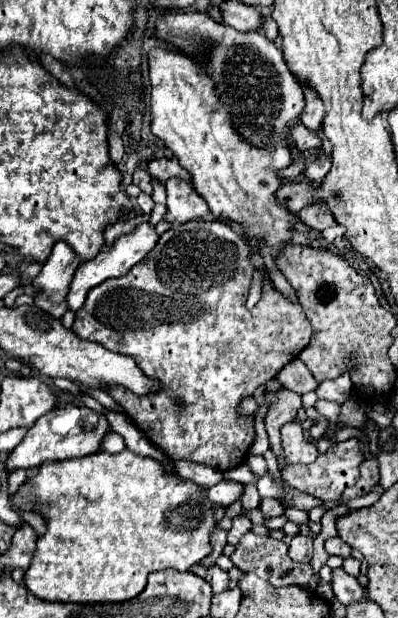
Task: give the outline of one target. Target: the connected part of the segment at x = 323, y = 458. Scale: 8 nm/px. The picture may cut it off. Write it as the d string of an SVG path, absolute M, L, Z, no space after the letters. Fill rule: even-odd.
M350 438L344 442L333 443L327 453L320 453L309 465L287 465L287 469L281 471L283 481L301 491L309 493L313 497L319 497L323 501L335 501L341 497L341 493L351 487L359 479L359 463L365 459L356 438Z

